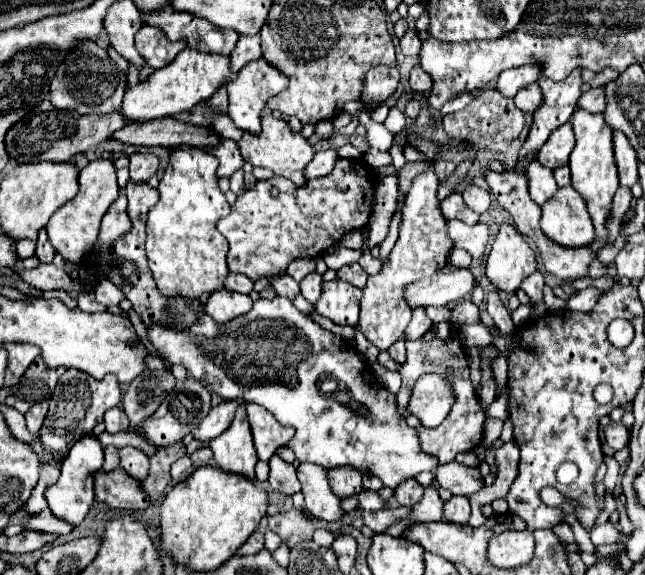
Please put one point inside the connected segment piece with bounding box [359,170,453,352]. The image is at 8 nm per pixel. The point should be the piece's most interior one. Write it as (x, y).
(422, 249)

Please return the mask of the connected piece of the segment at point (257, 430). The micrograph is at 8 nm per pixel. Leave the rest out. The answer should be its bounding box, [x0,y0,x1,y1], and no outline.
[245,402,295,462]

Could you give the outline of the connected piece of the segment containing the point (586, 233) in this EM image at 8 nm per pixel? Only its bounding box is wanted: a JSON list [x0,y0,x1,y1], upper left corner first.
[541,186,595,248]

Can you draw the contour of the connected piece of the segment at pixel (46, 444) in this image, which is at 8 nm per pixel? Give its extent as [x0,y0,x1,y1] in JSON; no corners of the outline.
[17,368,121,516]

